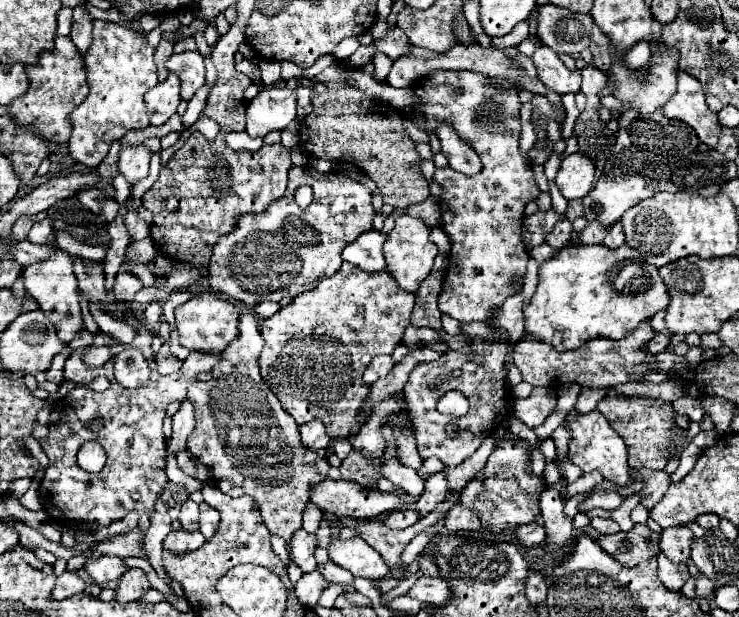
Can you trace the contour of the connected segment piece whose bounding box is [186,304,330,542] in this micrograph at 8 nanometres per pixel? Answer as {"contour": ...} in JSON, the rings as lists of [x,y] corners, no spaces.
{"contour":[[[238,304],[238,306],[240,306],[238,338],[230,342],[220,354],[220,364],[214,366],[212,380],[196,382],[188,388],[188,400],[192,400],[196,410],[196,428],[188,436],[186,448],[196,456],[200,464],[210,468],[212,482],[220,492],[228,496],[244,496],[244,494],[252,496],[262,510],[262,520],[266,528],[270,528],[270,534],[290,542],[294,532],[302,528],[302,512],[304,512],[304,506],[308,504],[310,488],[316,482],[326,478],[330,464],[328,460],[320,458],[316,452],[302,448],[302,442],[298,436],[298,424],[282,408],[280,400],[262,380],[260,368],[258,368],[258,356],[264,346],[264,340],[258,330],[258,318],[254,308],[246,304]]]}

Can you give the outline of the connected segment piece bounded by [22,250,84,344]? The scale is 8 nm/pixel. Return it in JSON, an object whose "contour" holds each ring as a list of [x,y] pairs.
{"contour":[[[58,250],[54,256],[50,256],[50,260],[44,260],[42,264],[34,264],[28,268],[22,268],[22,276],[26,278],[26,290],[30,292],[30,296],[38,302],[38,306],[46,312],[46,316],[50,316],[50,320],[54,320],[56,328],[58,328],[58,338],[68,344],[74,338],[80,336],[84,320],[82,320],[82,312],[80,312],[80,292],[78,292],[78,280],[72,272],[72,256],[68,256],[64,250]]]}

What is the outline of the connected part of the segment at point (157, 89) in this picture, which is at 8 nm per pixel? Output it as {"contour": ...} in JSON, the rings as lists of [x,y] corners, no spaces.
{"contour":[[[170,74],[164,82],[154,86],[146,92],[146,108],[152,126],[162,126],[168,122],[180,104],[180,80],[178,76]]]}

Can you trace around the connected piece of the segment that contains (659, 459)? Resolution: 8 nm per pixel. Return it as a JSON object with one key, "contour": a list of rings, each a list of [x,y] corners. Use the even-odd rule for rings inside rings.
{"contour":[[[610,394],[598,402],[598,410],[606,416],[610,426],[622,436],[628,448],[628,464],[632,468],[652,468],[652,470],[664,470],[666,460],[670,458],[668,448],[672,446],[668,434],[670,428],[674,428],[674,416],[670,416],[670,404],[656,400],[658,406],[654,406],[654,400],[650,398],[626,398],[620,394]]]}

